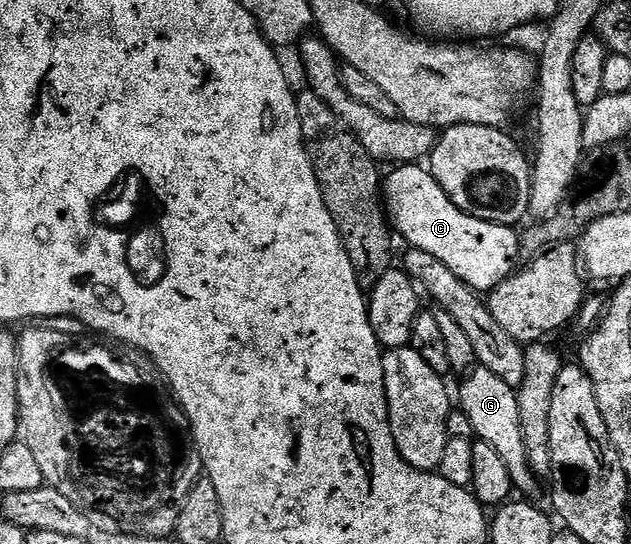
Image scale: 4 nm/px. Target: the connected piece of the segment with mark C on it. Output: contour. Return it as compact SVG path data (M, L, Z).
M401 164L390 170L393 171L387 174L383 182L383 205L386 215L391 219L392 229L398 235L401 233L409 241L408 245L412 249L422 250L428 252L430 256L435 256L435 260L447 264L447 268L451 268L451 272L455 272L455 276L459 276L463 284L478 292L491 291L509 279L518 265L517 253L523 249L521 235L514 227L479 220L460 210L447 196L447 192L443 192L433 173L424 165Z

